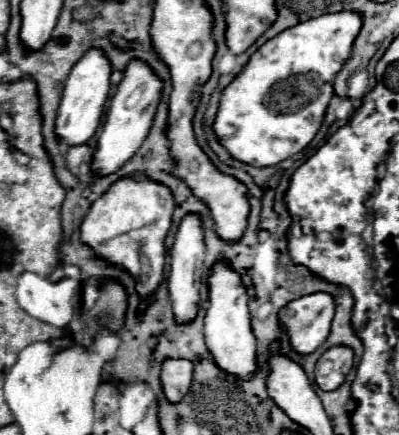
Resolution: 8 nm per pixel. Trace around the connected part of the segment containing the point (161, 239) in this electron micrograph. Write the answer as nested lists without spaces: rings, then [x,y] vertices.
[[[119,179],[91,205],[81,225],[81,243],[91,247],[97,257],[127,271],[135,279],[139,313],[145,313],[145,309],[151,305],[151,297],[163,281],[165,237],[171,227],[173,209],[175,201],[165,185],[149,179]]]

